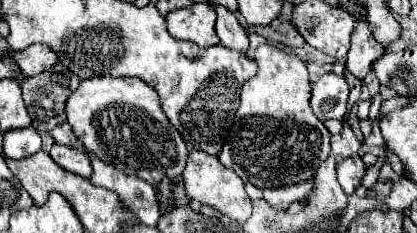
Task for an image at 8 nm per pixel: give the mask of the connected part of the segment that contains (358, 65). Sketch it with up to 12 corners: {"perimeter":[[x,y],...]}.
{"perimeter":[[351,35],[347,69],[365,79],[385,49],[373,37]]}

